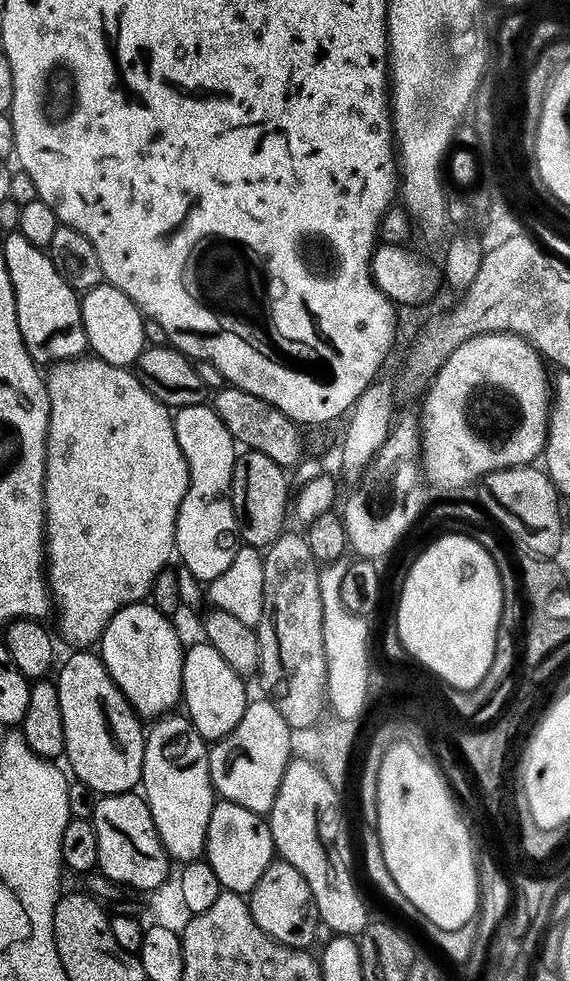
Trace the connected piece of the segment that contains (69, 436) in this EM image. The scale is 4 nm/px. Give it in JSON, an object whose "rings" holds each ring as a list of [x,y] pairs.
{"rings":[[[85,354],[75,360],[63,360],[57,364],[51,365],[46,372],[46,383],[48,386],[48,401],[50,402],[50,418],[48,419],[48,445],[46,446],[46,455],[44,456],[44,539],[46,541],[46,579],[48,582],[48,590],[54,601],[56,624],[60,627],[60,636],[71,647],[76,650],[84,650],[89,646],[95,645],[100,637],[104,635],[104,628],[110,622],[110,618],[114,618],[114,614],[118,614],[118,610],[122,610],[127,604],[141,603],[151,593],[153,586],[156,585],[156,579],[160,572],[165,571],[169,567],[168,559],[173,559],[174,549],[176,546],[176,519],[178,518],[178,510],[182,506],[182,498],[186,498],[186,490],[190,482],[190,474],[188,473],[188,463],[182,454],[182,446],[178,446],[178,438],[174,434],[174,416],[173,413],[162,402],[158,402],[158,398],[154,398],[154,394],[150,394],[150,390],[146,390],[146,386],[142,386],[142,382],[138,382],[135,371],[128,368],[119,368],[110,362],[101,360],[92,354]]]}

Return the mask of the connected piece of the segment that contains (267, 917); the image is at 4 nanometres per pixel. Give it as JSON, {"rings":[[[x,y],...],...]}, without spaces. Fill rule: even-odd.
{"rings":[[[273,859],[272,865],[262,874],[250,893],[248,911],[252,914],[252,921],[278,944],[303,949],[316,944],[318,917],[312,891],[303,873],[285,860]]]}

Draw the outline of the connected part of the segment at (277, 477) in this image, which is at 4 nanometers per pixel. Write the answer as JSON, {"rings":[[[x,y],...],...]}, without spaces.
{"rings":[[[245,449],[237,455],[232,475],[231,502],[241,541],[247,547],[265,549],[285,529],[286,504],[290,502],[286,476],[287,471],[266,454]]]}

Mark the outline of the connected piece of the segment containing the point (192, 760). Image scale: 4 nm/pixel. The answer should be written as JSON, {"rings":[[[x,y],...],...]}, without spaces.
{"rings":[[[166,714],[149,725],[145,733],[140,788],[169,859],[185,864],[203,855],[216,791],[210,778],[207,741],[196,733],[185,715],[177,714]]]}

